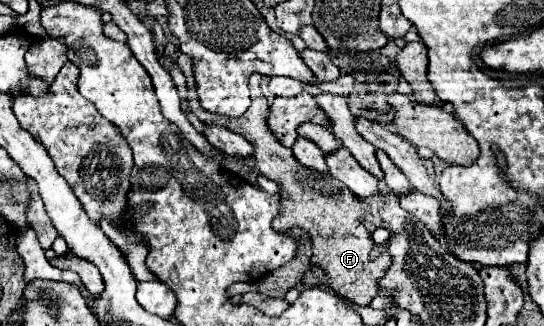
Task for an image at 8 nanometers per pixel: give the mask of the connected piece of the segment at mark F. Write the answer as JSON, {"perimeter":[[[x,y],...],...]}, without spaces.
{"perimeter":[[[181,54],[177,64],[186,78],[188,88],[187,100],[192,112],[198,116],[200,122],[206,124],[220,124],[230,128],[232,132],[242,134],[252,146],[254,146],[254,158],[256,168],[270,180],[274,180],[280,188],[282,196],[282,210],[274,218],[272,226],[276,230],[288,230],[288,228],[302,228],[312,238],[312,266],[318,264],[328,274],[328,284],[338,294],[354,300],[360,306],[370,306],[372,298],[378,292],[378,280],[386,274],[386,268],[390,268],[390,254],[386,252],[386,242],[380,246],[380,254],[376,260],[370,258],[374,244],[372,234],[362,224],[364,214],[368,214],[368,206],[362,198],[352,196],[350,188],[346,188],[340,180],[334,180],[334,176],[318,176],[318,172],[310,172],[310,168],[302,168],[298,160],[294,160],[294,154],[290,148],[284,148],[276,136],[268,130],[266,118],[268,118],[268,100],[264,98],[260,90],[260,74],[250,76],[250,92],[252,92],[252,104],[244,112],[244,116],[238,116],[230,120],[230,116],[218,116],[210,113],[200,105],[196,97],[197,87],[193,76],[192,59]]]}

